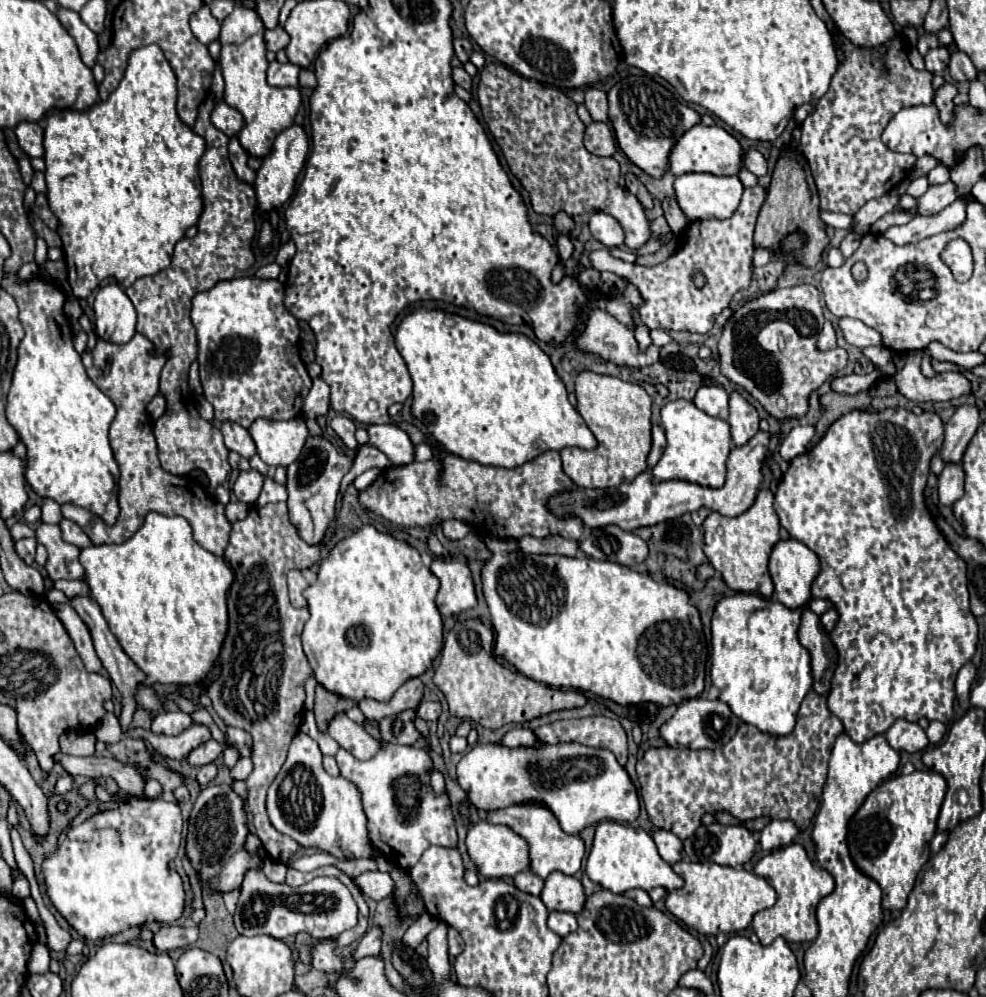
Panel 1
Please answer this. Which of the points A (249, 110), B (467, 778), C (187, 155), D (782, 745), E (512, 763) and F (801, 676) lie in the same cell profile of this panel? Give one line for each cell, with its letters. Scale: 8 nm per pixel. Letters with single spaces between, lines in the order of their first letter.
A
B E
C
D
F

